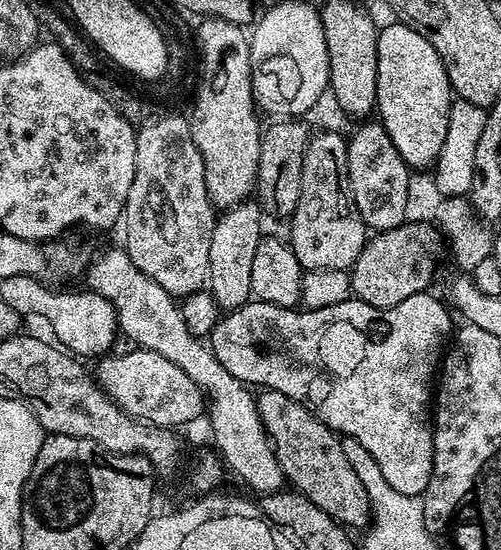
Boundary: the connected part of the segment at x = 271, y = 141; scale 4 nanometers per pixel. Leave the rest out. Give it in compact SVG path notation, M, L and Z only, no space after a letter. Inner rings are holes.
M280 119L278 123L268 125L262 134L260 163L255 181L255 194L259 206L270 216L278 215L283 219L289 218L298 206L300 187L303 183L304 151L310 138L310 131L305 122L298 119Z

